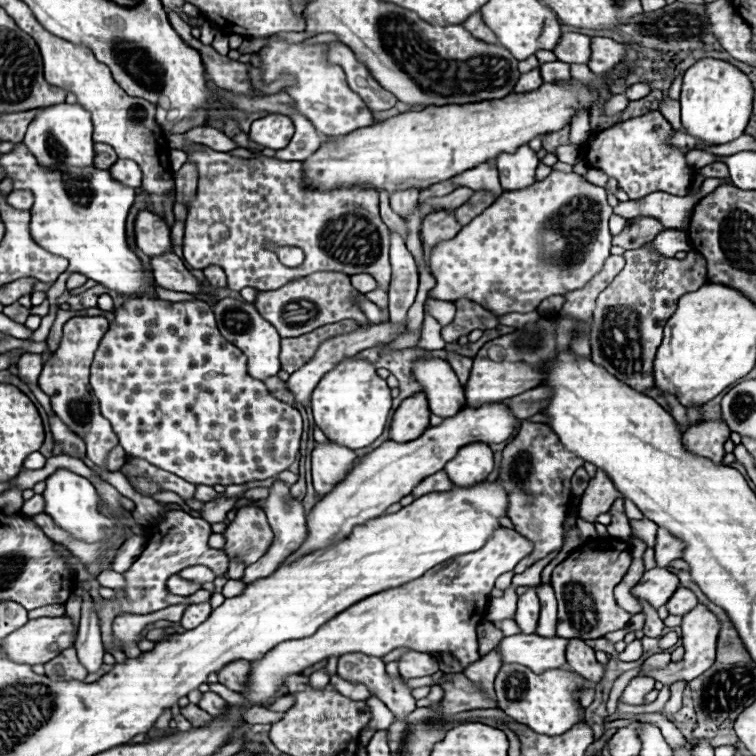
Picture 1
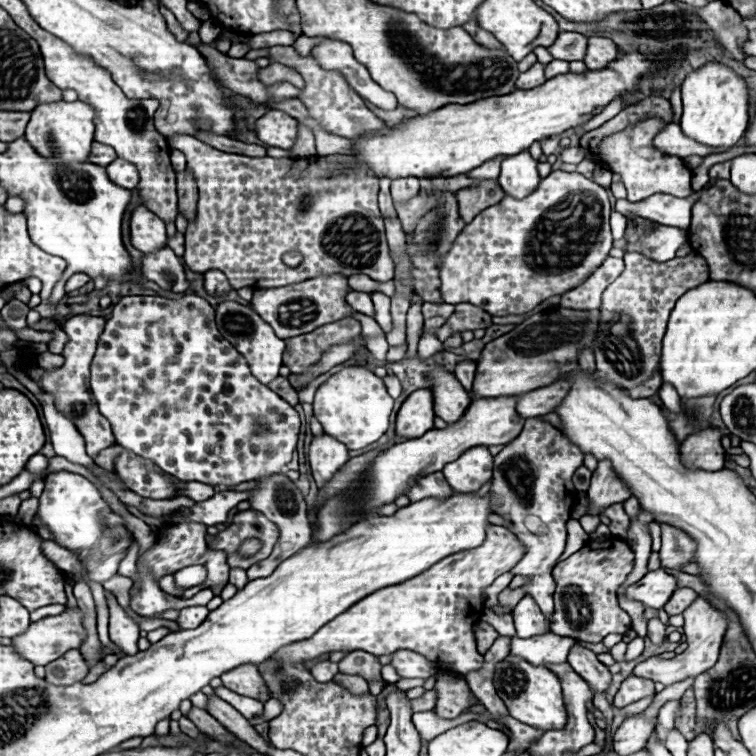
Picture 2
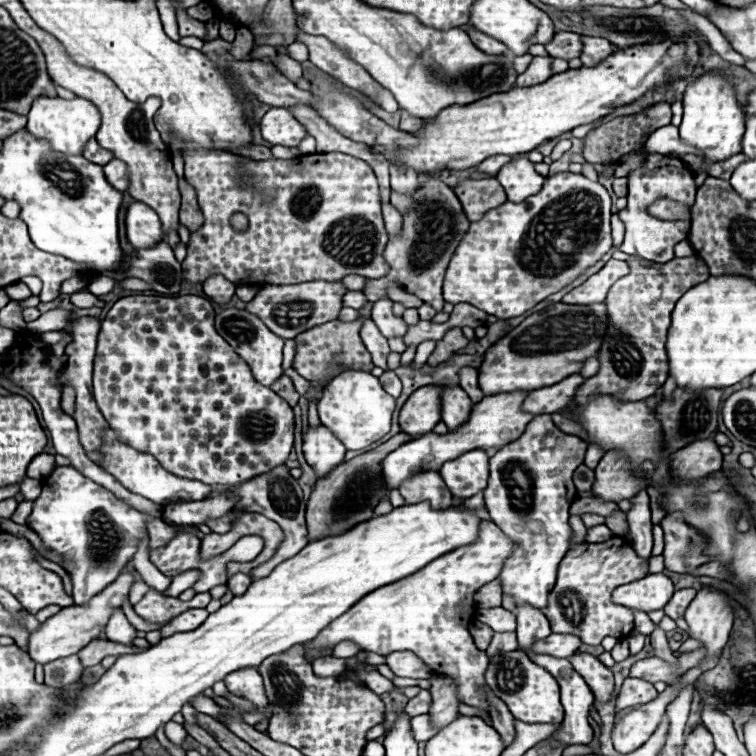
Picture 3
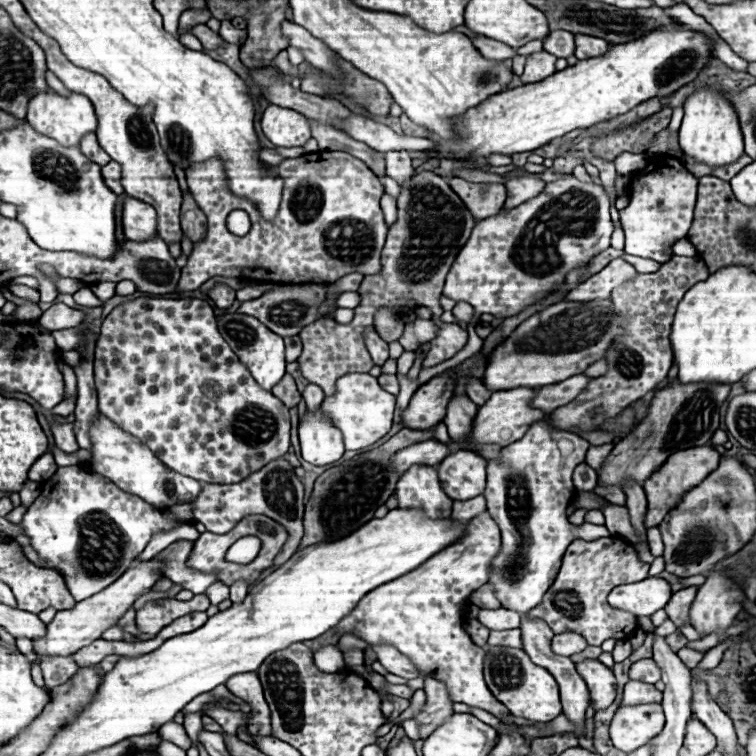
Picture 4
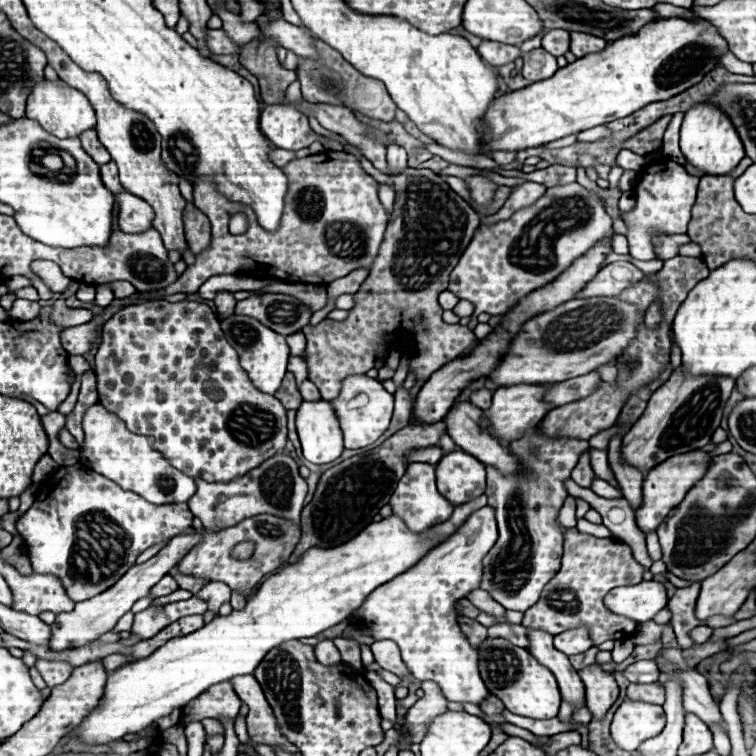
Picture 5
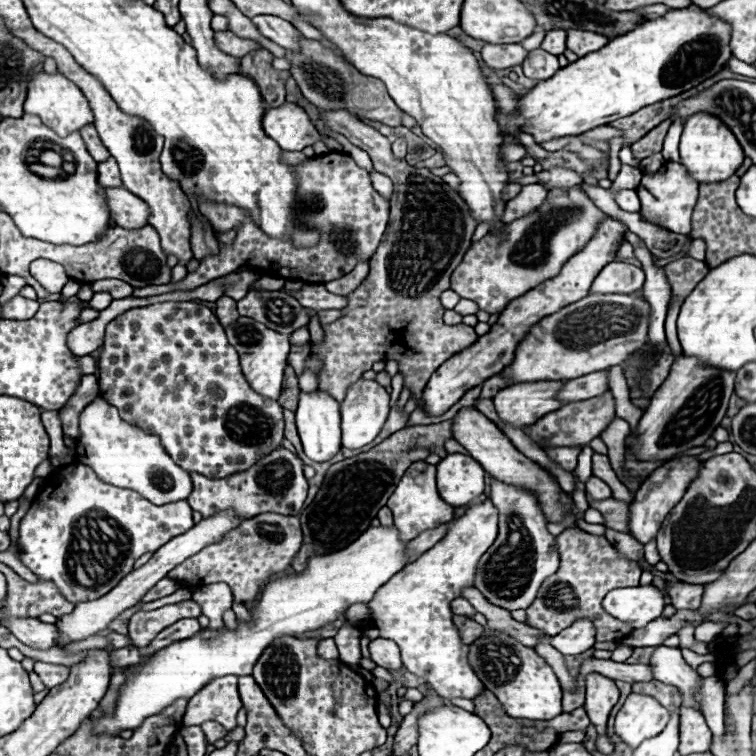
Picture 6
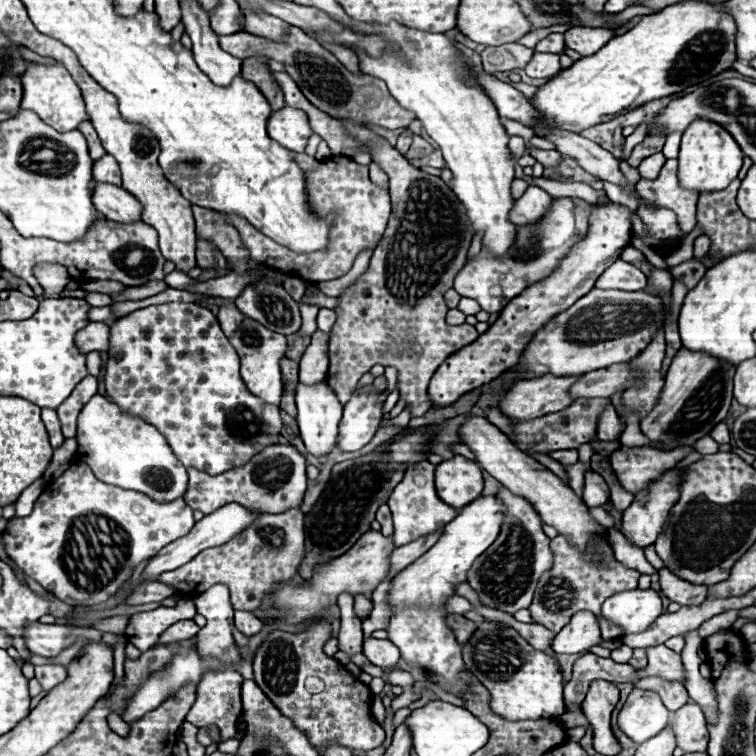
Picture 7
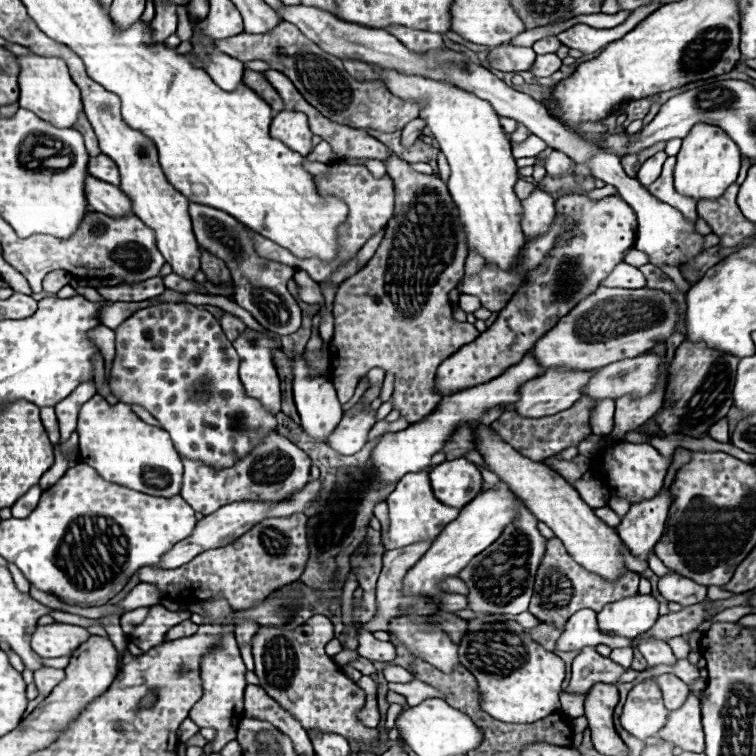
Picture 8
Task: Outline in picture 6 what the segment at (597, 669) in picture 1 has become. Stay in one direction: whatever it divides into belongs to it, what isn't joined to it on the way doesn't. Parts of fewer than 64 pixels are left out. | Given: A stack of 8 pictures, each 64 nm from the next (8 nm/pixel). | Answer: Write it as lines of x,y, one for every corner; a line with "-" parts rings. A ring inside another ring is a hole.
590,674
586,678
586,702
584,702
584,710
588,712
590,722
598,730
596,748
602,754
612,754
612,750
614,750
614,744
606,736
606,722
608,722
610,710
618,702
618,696
620,696
620,692
618,692
614,680
608,680
608,678
600,676
600,674

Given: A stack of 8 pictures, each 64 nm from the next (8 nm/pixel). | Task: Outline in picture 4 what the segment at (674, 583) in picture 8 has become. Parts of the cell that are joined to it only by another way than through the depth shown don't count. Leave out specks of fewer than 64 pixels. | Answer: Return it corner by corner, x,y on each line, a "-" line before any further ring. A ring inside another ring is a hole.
690,586
690,588
684,588
684,590
678,590
676,594
672,594
670,602
666,604
666,612
668,612
668,618
676,624
676,630
680,632
682,624
690,624
690,606
692,606
692,600
696,598
696,592
698,592
698,586

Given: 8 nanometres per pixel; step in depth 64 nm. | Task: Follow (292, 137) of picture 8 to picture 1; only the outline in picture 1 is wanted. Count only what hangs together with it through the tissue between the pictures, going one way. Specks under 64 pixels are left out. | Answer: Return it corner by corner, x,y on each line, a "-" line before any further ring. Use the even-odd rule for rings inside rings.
268,114
260,120
254,120
250,130
250,138
254,142
272,150
286,148
292,136
294,136
294,124
284,114

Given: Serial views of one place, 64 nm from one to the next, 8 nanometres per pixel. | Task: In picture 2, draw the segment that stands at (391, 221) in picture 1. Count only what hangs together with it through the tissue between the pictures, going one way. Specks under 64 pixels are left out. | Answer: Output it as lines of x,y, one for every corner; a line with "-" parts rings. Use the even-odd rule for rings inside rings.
380,178
380,194
378,194
378,200
380,200
380,212
382,216
396,216
396,210
392,206
392,198
390,198
390,180
388,178

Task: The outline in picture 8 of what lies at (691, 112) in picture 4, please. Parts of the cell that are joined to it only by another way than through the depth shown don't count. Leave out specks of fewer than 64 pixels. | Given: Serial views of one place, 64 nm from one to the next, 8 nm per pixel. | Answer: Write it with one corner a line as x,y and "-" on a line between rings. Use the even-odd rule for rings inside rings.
696,124
690,130
676,158
678,162
674,168
674,186
678,192
682,192
682,196
692,196
696,202
720,198
720,194
724,194
726,188
734,184
738,178
740,170
738,146
724,132
720,132
720,128
712,128
708,124

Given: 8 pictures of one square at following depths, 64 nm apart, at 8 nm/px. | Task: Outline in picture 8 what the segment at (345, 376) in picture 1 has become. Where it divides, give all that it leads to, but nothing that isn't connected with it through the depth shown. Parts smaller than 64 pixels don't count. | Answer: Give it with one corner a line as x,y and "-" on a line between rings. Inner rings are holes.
356,406
346,410
346,418
342,418
332,436
328,436
328,446
342,456
356,454
366,444
366,436
374,426
374,414
376,410
370,408
358,412

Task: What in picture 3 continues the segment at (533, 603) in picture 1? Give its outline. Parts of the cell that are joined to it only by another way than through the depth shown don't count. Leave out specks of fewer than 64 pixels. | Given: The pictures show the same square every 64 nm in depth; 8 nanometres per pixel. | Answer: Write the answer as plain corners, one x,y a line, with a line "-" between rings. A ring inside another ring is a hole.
520,606
516,608
516,616
518,616
518,644
528,648
532,646
536,640
542,640
546,636
552,634
550,630
550,622
546,620
546,616
530,606

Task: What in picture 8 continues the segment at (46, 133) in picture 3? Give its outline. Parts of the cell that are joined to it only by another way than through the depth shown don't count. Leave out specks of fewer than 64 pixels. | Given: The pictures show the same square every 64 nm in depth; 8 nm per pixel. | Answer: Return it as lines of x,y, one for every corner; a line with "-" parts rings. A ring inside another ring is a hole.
30,52
24,56
16,56
16,62
20,66
18,74
20,108
32,110
36,116
44,118
46,122
58,128
72,128
72,124
78,118
78,112
82,110
82,100
80,100
80,90
72,82
64,60
60,60
58,56
36,56

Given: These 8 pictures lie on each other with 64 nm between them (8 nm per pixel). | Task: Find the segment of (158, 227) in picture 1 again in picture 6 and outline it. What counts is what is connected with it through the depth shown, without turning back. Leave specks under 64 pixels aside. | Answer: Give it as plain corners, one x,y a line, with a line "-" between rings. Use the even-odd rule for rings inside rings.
104,188
110,218
122,228
142,228
148,224
148,206
126,188

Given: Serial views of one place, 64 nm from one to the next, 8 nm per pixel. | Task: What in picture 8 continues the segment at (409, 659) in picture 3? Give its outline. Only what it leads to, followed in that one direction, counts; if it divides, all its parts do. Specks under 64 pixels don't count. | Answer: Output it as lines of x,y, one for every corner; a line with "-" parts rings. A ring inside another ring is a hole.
358,626
358,654
368,658
368,660
382,660
382,662
392,662
396,656
396,650
390,642
382,642
376,640
372,632
368,632
366,628

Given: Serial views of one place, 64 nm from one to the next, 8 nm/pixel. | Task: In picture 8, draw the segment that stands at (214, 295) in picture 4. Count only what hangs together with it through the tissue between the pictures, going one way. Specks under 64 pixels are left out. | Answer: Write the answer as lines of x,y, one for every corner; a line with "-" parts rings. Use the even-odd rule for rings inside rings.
224,312
220,324
222,324
224,334
228,336
228,340
236,340
236,336
240,336
240,332
246,330
244,322
240,322
236,316
232,316
232,314
228,314
228,312

